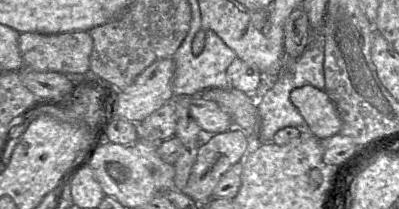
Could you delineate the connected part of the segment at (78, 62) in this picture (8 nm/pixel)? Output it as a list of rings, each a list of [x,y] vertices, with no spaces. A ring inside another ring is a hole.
[[[72,31],[44,35],[39,33],[20,33],[19,50],[25,70],[36,72],[58,72],[65,75],[79,75],[90,71],[90,56],[93,39],[88,31]]]

